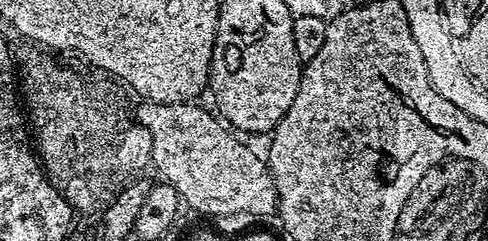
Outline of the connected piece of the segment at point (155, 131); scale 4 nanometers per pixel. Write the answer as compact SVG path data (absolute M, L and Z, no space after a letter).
M145 102L134 110L134 117L150 136L152 145L151 169L161 174L163 181L173 186L181 203L200 214L209 214L212 218L236 218L245 214L248 218L268 218L277 213L276 189L268 163L260 158L241 140L211 109L203 110L190 102Z

